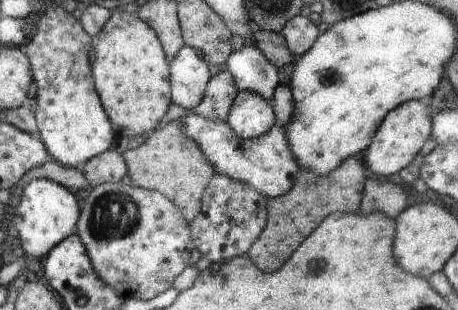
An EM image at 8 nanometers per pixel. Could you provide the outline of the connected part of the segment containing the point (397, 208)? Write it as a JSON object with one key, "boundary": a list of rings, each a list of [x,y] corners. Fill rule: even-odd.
{"boundary":[[[370,178],[359,211],[364,215],[380,212],[396,219],[407,207],[407,195],[401,186]]]}

